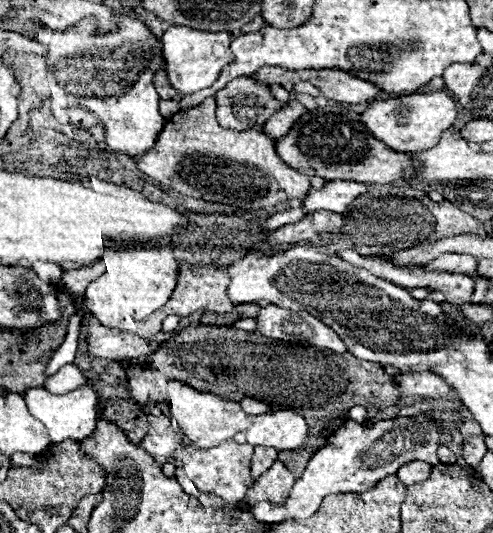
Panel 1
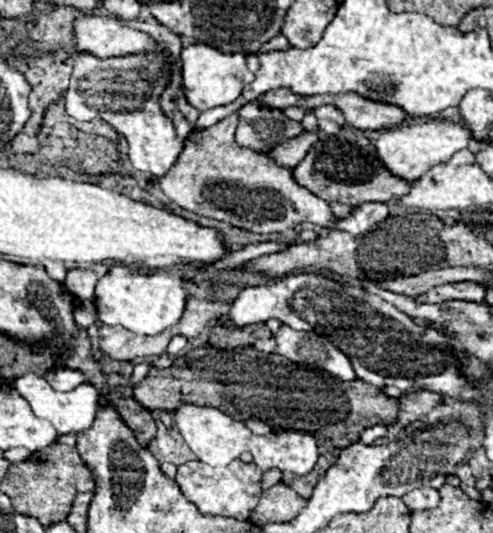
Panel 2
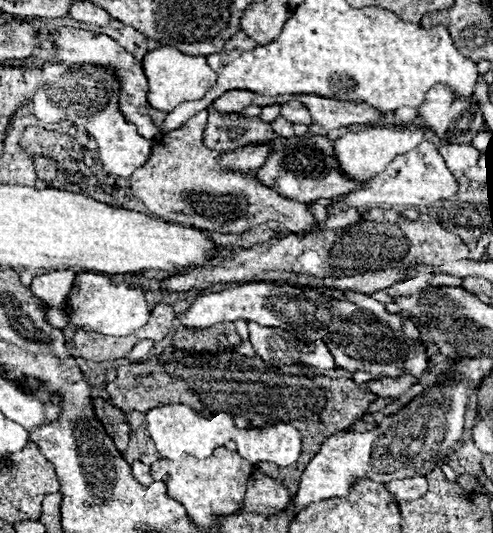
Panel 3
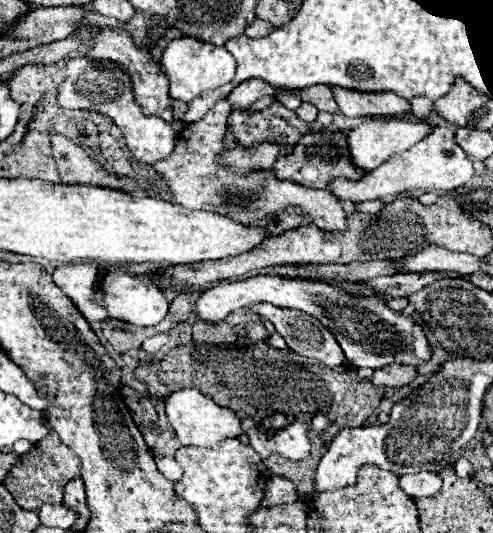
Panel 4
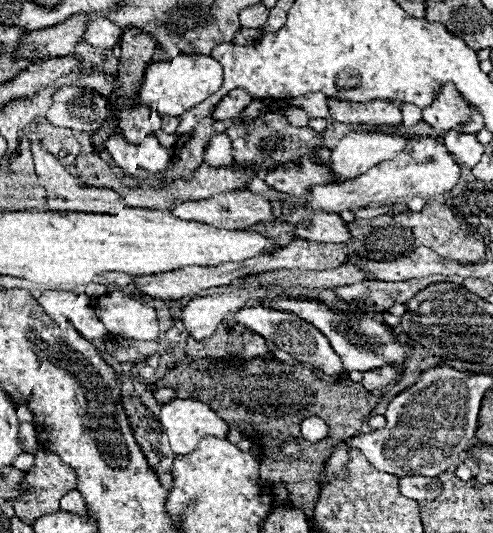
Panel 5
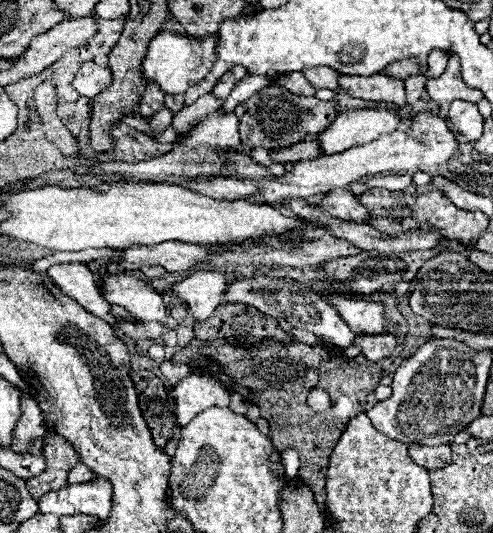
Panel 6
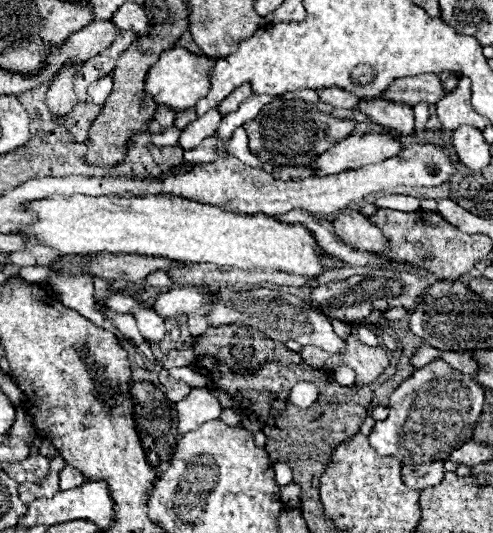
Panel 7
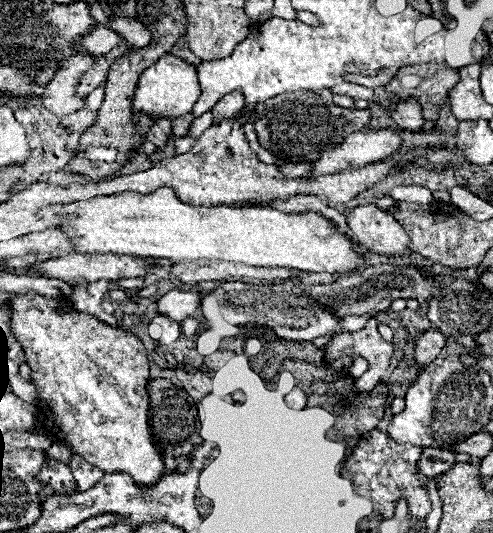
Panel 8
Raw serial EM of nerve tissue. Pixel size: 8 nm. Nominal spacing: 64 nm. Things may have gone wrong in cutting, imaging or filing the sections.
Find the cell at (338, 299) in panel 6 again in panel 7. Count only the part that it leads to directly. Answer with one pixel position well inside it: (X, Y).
(367, 336)

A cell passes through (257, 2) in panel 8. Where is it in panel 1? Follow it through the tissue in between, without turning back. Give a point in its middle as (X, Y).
(288, 2)

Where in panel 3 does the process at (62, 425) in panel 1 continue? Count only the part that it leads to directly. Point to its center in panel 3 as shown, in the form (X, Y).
(18, 407)

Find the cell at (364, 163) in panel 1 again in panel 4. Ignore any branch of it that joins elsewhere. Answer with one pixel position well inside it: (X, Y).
(322, 157)

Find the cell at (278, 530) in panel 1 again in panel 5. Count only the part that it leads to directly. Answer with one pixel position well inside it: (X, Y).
(363, 526)

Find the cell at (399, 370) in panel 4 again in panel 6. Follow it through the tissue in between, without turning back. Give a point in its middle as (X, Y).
(375, 347)

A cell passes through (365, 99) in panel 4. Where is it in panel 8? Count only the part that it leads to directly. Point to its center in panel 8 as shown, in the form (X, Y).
(408, 115)

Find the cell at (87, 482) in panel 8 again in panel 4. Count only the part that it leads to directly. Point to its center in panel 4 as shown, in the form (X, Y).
(75, 495)

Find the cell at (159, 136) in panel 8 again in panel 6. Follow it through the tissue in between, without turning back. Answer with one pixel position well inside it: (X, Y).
(153, 99)

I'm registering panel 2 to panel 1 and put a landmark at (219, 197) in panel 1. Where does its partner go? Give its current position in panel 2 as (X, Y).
(234, 216)

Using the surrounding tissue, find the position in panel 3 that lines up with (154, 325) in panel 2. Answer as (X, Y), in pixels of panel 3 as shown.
(123, 327)

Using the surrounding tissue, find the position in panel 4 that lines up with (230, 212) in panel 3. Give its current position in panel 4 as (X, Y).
(251, 200)

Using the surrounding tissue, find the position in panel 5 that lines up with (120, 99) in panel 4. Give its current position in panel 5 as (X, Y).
(103, 122)

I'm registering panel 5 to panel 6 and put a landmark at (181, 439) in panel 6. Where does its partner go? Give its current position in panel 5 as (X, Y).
(173, 464)

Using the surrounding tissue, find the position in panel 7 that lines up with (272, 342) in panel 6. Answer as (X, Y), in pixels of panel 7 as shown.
(270, 359)

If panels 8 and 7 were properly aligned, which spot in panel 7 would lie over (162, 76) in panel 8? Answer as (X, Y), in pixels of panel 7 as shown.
(169, 71)

